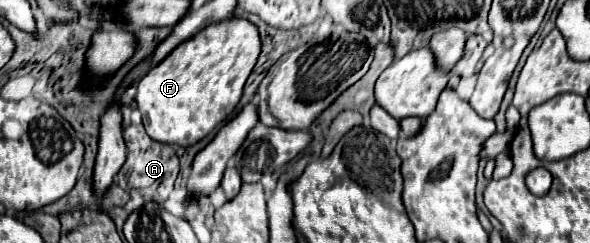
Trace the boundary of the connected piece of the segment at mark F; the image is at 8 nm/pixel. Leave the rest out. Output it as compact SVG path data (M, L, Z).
M228 18L200 30L192 40L178 44L168 58L156 64L146 76L136 82L136 106L142 112L142 122L150 138L158 142L176 142L180 146L192 146L208 136L226 116L236 108L242 96L246 78L250 76L260 54L258 28L244 18Z

